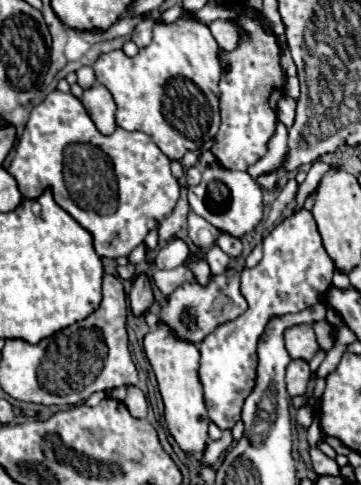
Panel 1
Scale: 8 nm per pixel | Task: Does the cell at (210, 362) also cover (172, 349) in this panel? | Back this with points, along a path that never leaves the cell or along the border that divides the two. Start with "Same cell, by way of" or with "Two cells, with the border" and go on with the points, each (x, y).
Two cells, with the border (197, 345), (197, 348), (200, 352), (199, 378), (203, 387), (204, 401), (210, 422)

